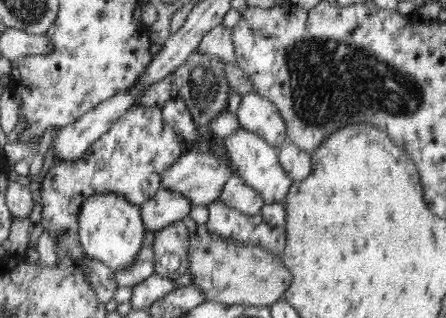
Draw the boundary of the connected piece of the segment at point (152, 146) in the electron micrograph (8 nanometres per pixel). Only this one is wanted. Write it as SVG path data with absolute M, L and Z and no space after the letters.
M135 104L121 118L117 118L105 134L95 139L95 142L92 142L91 146L84 150L81 158L75 159L72 164L71 161L61 161L59 158L53 161L53 166L49 168L47 176L40 185L42 202L40 224L42 228L51 236L61 235L71 224L77 222L77 216L79 216L83 202L93 194L114 192L125 197L131 204L137 206L145 204L161 189L164 173L171 169L171 164L175 164L181 154L183 152L181 152L181 141L179 141L178 133L171 128L169 123L165 122L161 109Z

